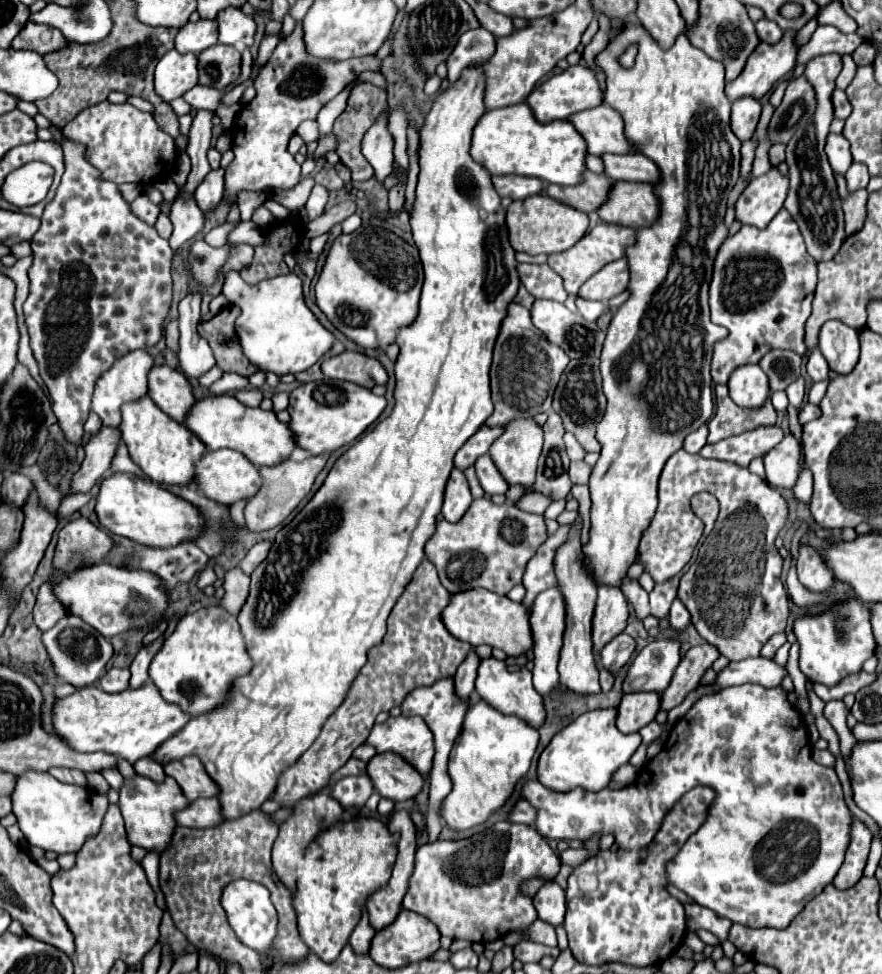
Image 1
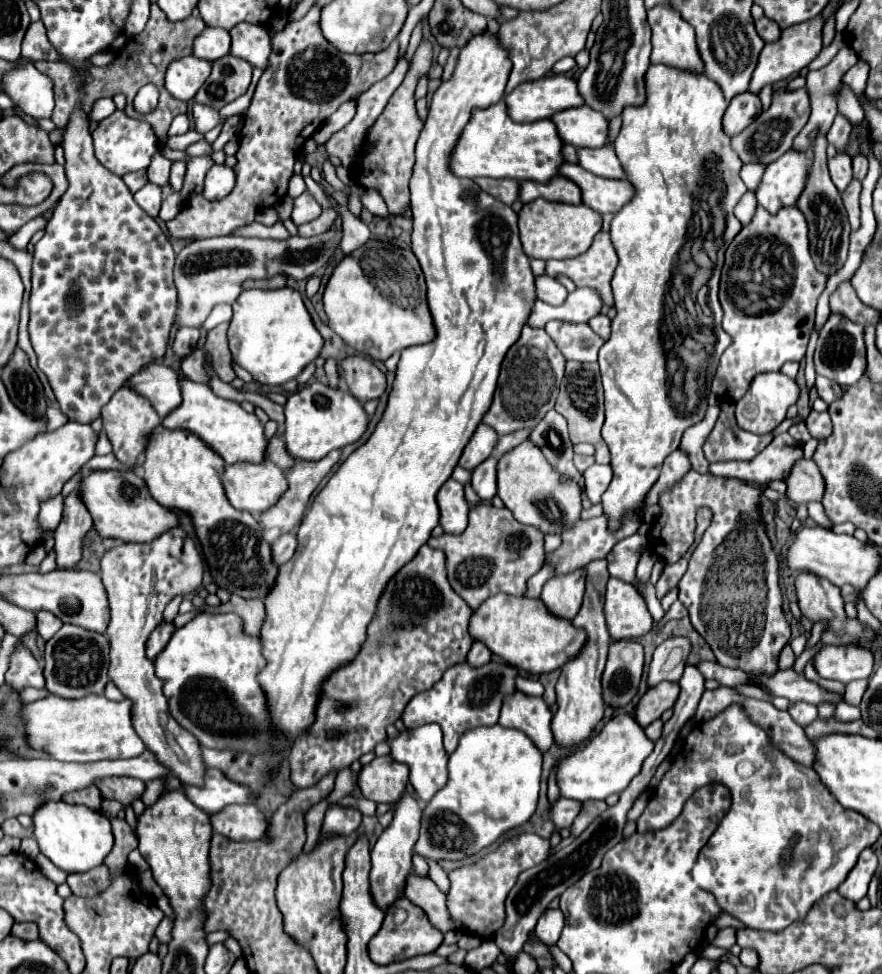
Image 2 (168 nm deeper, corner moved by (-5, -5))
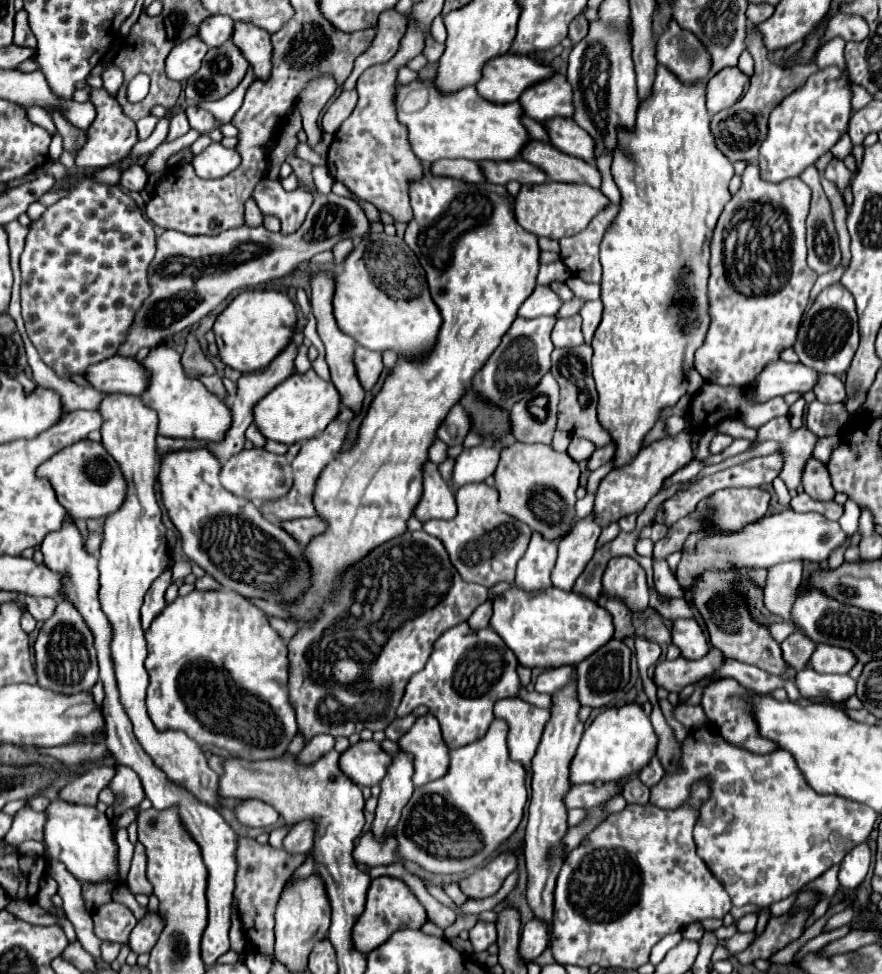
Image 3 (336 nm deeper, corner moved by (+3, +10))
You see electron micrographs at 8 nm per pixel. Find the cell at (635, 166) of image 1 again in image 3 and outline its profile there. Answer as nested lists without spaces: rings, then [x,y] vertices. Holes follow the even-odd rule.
[[[554,118],[546,122],[546,128],[550,134],[550,144],[558,150],[588,162],[596,158],[596,144],[592,144],[592,136],[588,136],[588,132],[584,132],[584,128],[580,128],[574,120]]]

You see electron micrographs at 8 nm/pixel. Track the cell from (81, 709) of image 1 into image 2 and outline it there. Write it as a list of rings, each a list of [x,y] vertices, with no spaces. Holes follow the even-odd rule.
[[[48,695],[34,703],[22,705],[22,725],[26,743],[32,749],[50,753],[58,761],[92,763],[102,759],[130,759],[146,747],[132,727],[132,703],[112,703],[104,695],[88,695],[86,699],[60,699]]]

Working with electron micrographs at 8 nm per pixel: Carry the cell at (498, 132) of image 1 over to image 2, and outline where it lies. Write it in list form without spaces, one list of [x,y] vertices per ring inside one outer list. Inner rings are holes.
[[[498,101],[486,109],[472,109],[472,117],[462,129],[450,155],[448,169],[456,177],[508,177],[516,181],[530,179],[546,183],[558,175],[558,167],[562,163],[562,139],[556,135],[556,127],[550,123],[550,119],[516,123],[508,119],[504,101]]]

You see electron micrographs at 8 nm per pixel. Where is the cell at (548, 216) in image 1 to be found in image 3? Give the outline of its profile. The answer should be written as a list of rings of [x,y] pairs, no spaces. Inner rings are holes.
[[[546,182],[538,186],[522,186],[516,204],[514,204],[514,216],[516,222],[530,234],[542,238],[560,240],[564,236],[572,236],[582,232],[588,222],[608,204],[608,198],[586,184],[562,184],[562,182]]]

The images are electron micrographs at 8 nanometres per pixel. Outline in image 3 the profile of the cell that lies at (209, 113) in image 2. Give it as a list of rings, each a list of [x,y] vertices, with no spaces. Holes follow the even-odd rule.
[[[188,106],[188,108],[186,108],[186,116],[188,116],[188,120],[190,120],[190,128],[198,130],[200,134],[206,134],[206,132],[212,130],[214,124],[216,124],[214,116],[212,116],[208,110],[204,110],[204,108]]]

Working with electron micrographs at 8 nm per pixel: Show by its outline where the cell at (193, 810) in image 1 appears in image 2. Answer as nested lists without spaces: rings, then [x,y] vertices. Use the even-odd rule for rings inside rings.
[[[232,805],[210,819],[214,833],[228,835],[234,841],[260,839],[268,829],[268,819],[256,805]]]

